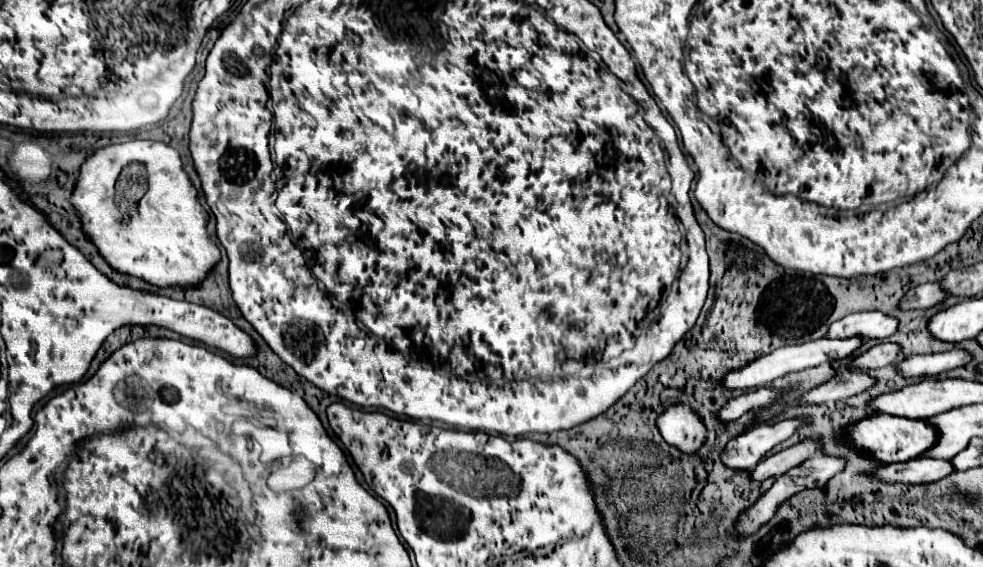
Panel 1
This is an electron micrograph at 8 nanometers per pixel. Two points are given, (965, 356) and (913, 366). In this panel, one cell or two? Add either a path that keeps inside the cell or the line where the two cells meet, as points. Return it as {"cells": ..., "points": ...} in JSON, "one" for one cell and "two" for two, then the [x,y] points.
{"cells":"one","points":[[939,362]]}

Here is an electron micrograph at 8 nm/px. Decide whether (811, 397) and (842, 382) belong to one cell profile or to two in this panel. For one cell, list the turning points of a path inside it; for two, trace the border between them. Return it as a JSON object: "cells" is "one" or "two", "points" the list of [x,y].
{"cells":"one","points":[[828,395]]}

